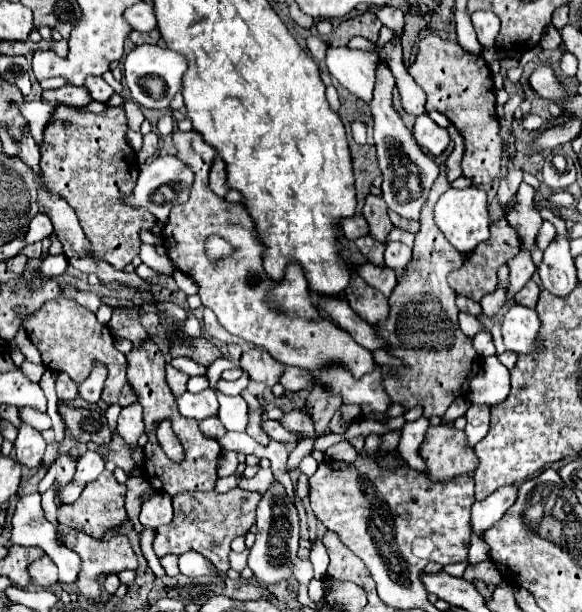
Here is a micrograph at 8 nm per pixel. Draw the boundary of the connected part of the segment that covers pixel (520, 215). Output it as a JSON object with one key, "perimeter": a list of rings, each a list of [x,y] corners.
{"perimeter":[[[522,182],[520,188],[518,188],[518,204],[506,214],[506,220],[508,220],[508,224],[512,224],[518,230],[522,248],[532,250],[534,264],[540,264],[542,262],[542,250],[538,250],[534,246],[534,240],[536,240],[538,228],[542,224],[542,218],[540,218],[540,214],[532,206],[534,194],[536,194],[534,188]]]}

